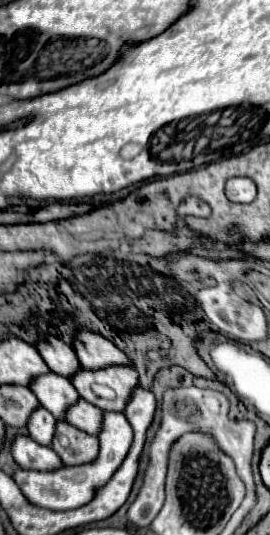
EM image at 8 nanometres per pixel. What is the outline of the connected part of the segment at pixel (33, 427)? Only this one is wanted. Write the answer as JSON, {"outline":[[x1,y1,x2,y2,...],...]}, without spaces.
{"outline":[[38,408,32,412,28,422,28,432,30,432,30,438,34,438,34,442,42,446,50,446,54,438,54,428,56,428,56,420,48,410]]}

